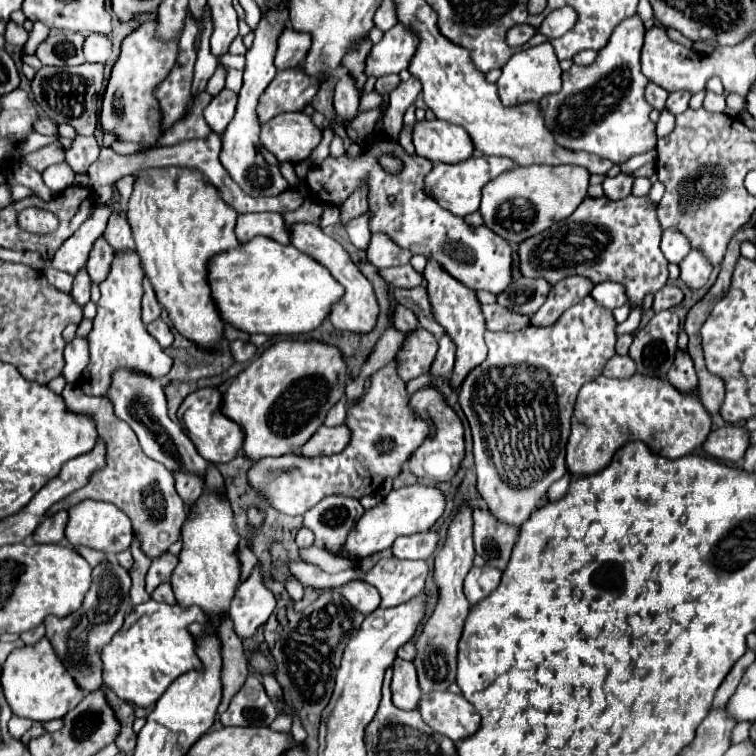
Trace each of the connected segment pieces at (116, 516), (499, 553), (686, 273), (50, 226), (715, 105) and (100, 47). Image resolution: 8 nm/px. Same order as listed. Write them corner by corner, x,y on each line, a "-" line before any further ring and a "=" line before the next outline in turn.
81,501
79,505
69,509
69,525
65,531
65,539
77,547
77,545
85,545
91,547
95,551
103,551
105,555
117,555
125,549
129,549
131,539
133,539
133,527
129,517
119,511
113,503
105,503
105,501
=
477,507
473,511
475,519
475,551
485,559
487,565
493,565
497,569
505,569
509,563
511,549
517,541
519,527
501,523
491,515
487,507
=
691,251
681,263
679,263
681,275
679,279
689,287
689,289
701,289
709,275
711,275
711,267
709,263
705,263
705,259
701,259
699,251
=
27,207
17,213
17,227
33,235
47,235
57,229
57,223
59,221
55,213
39,207
=
705,91
705,101
703,101
703,109
707,111
723,111
725,109
725,97
717,95
713,91
=
89,33
85,35
83,41
83,53
85,53
85,61
89,63
105,63
111,53
111,43
105,35

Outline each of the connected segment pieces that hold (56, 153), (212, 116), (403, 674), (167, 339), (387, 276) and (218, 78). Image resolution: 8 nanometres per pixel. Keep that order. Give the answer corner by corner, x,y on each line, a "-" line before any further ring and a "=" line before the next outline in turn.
55,141
55,143
49,143
31,155
25,155
23,163
33,167
35,171
45,171
49,165
61,163
61,159
65,159
65,149
61,147
59,141
=
223,89
217,97
213,97
213,101
203,109
203,117
211,127
211,131
223,133
235,115
235,107
237,107
237,95
229,89
=
395,659
393,663
393,681
391,681
391,693
393,693
393,705
411,711
417,707
417,699
421,695
417,673
411,661
=
155,319
153,323
147,325
147,331
161,343
163,349
167,349
173,343
173,333
169,329
169,325
163,319
=
411,265
403,267
389,267
389,269
379,269
379,275
385,283
393,287
417,287
423,281
423,275
419,275
=
219,65
217,71
215,71
215,75
207,81
205,91
207,91
209,95
217,95
223,87
225,87
225,69
223,69
223,65

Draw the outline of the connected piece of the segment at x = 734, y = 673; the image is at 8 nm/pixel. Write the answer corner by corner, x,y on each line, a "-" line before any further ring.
747,649
745,655
733,665
733,669
729,671
729,675
725,677
725,681
723,681
721,687
717,689
717,693
715,693
715,701
713,701
713,707
723,707
723,705
727,705
729,697
733,695
733,691
737,689
737,685
739,685
739,681
741,681
741,677
743,677
745,669
747,669
753,661
755,661
755,651

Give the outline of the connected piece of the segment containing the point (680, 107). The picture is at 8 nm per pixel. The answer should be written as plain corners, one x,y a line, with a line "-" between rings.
675,91
675,93
669,93
665,107
667,107
667,111
669,111
671,115
679,115
679,113
687,111
689,99
691,99
689,91

